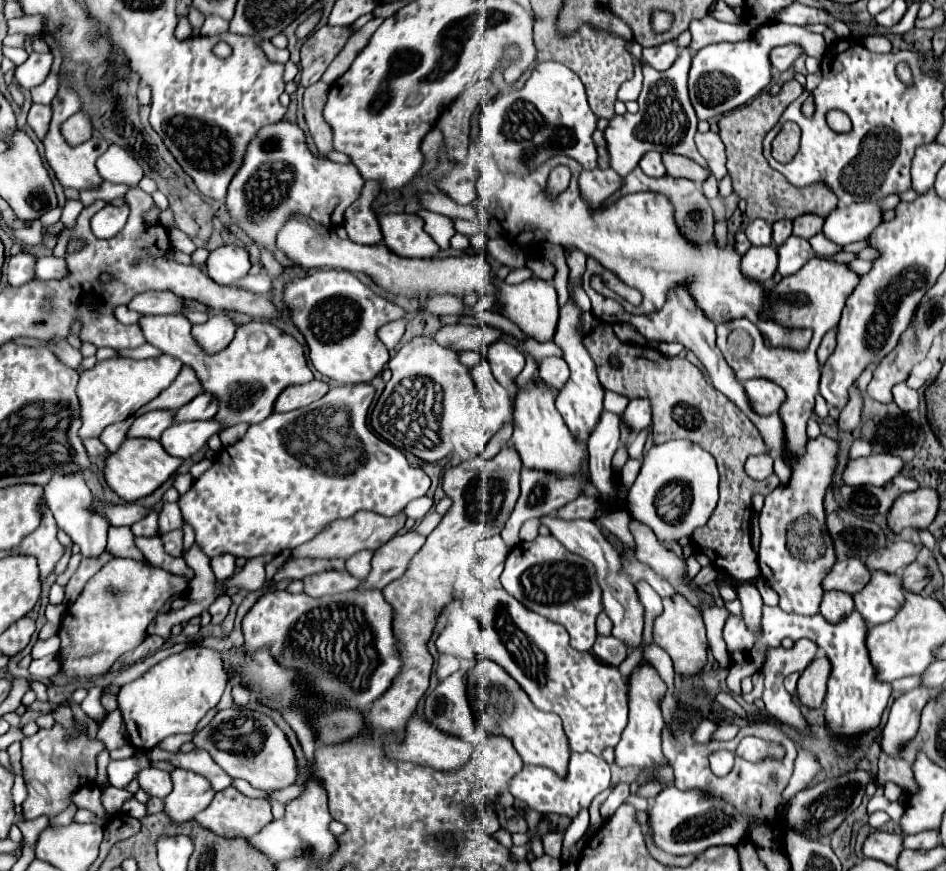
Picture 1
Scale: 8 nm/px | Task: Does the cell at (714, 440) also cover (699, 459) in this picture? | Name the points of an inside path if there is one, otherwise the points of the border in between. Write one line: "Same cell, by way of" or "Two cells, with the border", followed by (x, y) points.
Two cells, with the border (654, 445), (664, 444), (671, 440), (687, 439), (709, 452), (716, 460), (720, 474), (720, 498), (717, 507), (707, 524), (696, 529), (690, 537)

